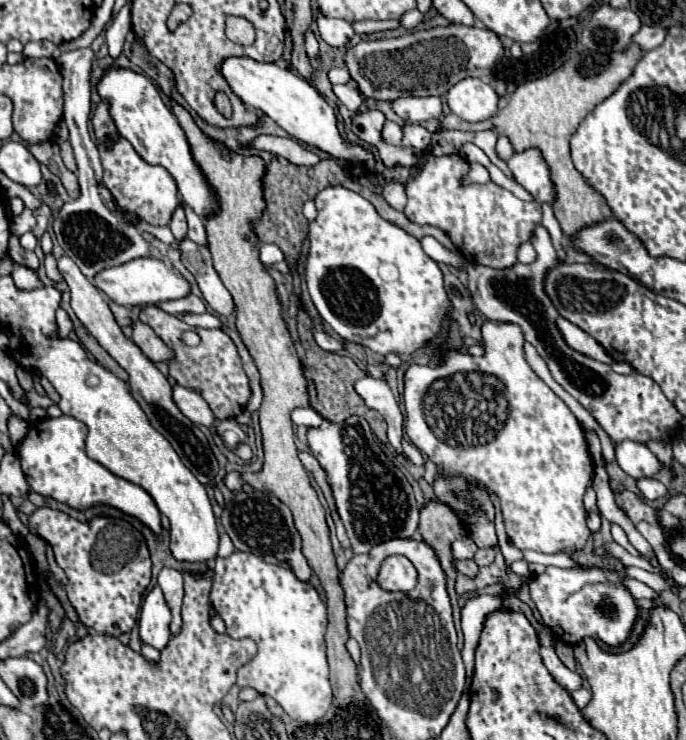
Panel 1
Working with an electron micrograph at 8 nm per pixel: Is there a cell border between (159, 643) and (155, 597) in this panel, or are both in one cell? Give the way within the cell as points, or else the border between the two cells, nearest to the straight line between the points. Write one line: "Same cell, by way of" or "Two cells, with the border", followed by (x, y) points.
Same cell, by way of (161, 628), (151, 605)

